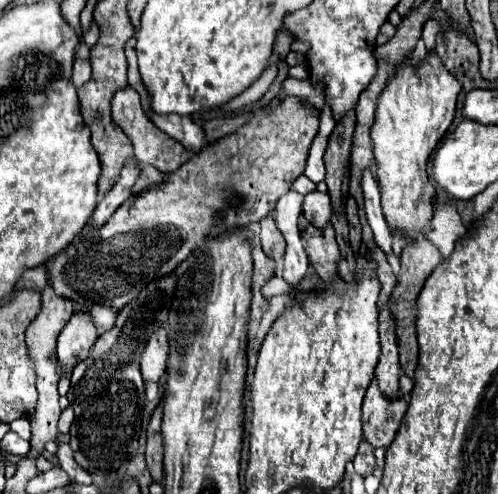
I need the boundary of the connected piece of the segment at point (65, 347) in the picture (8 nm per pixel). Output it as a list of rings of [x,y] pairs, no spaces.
[[[74,313],[62,333],[58,335],[58,361],[62,363],[64,374],[58,383],[60,396],[66,396],[70,390],[72,369],[78,361],[86,359],[94,341],[98,339],[98,331],[88,315]]]

